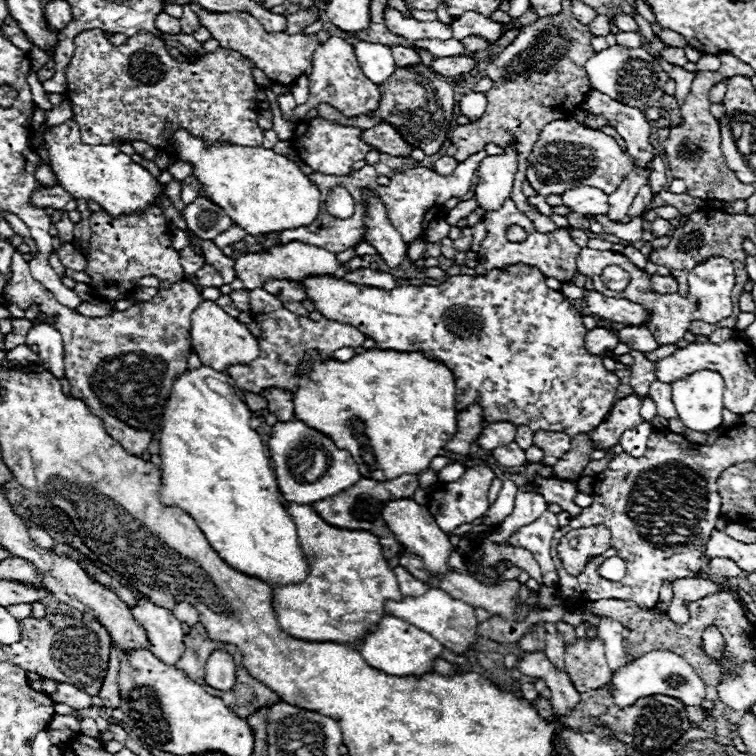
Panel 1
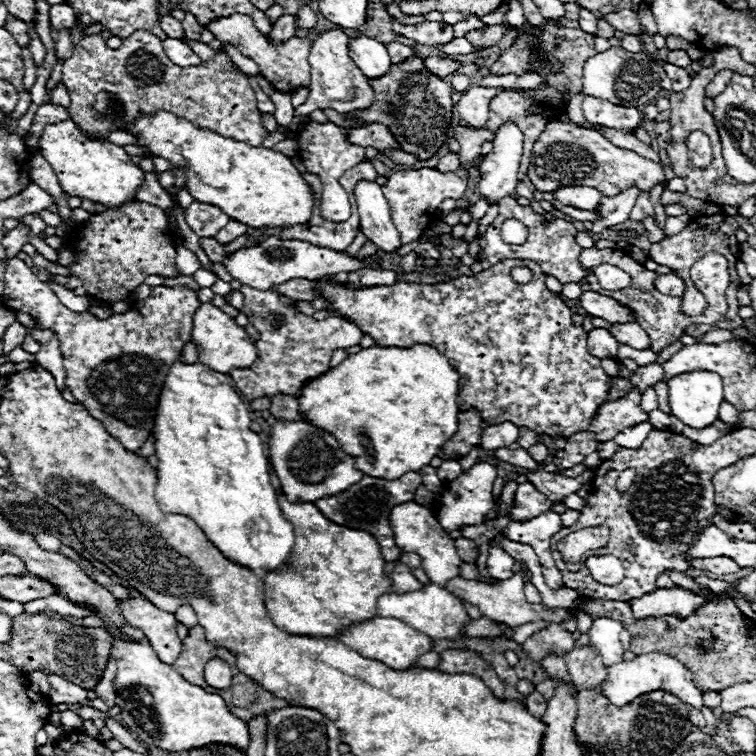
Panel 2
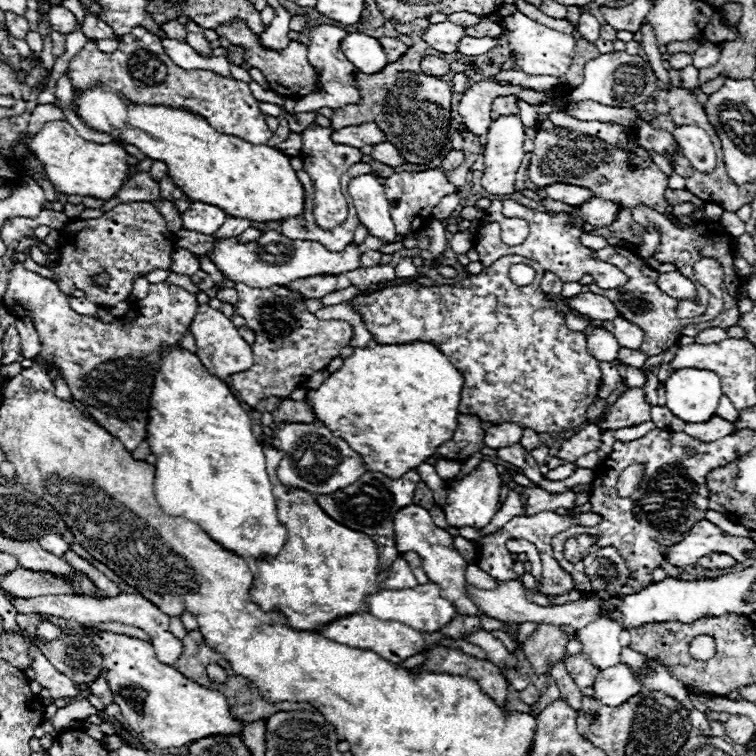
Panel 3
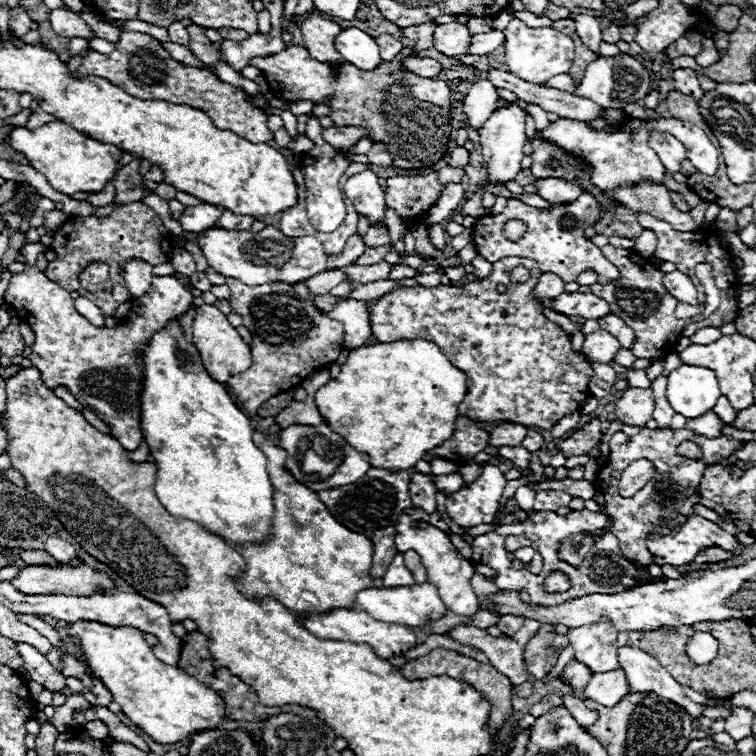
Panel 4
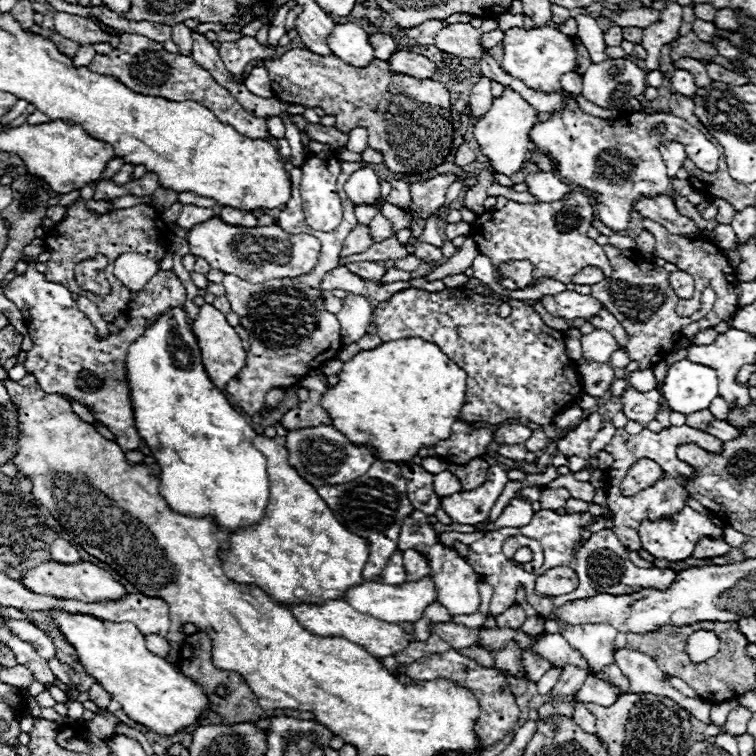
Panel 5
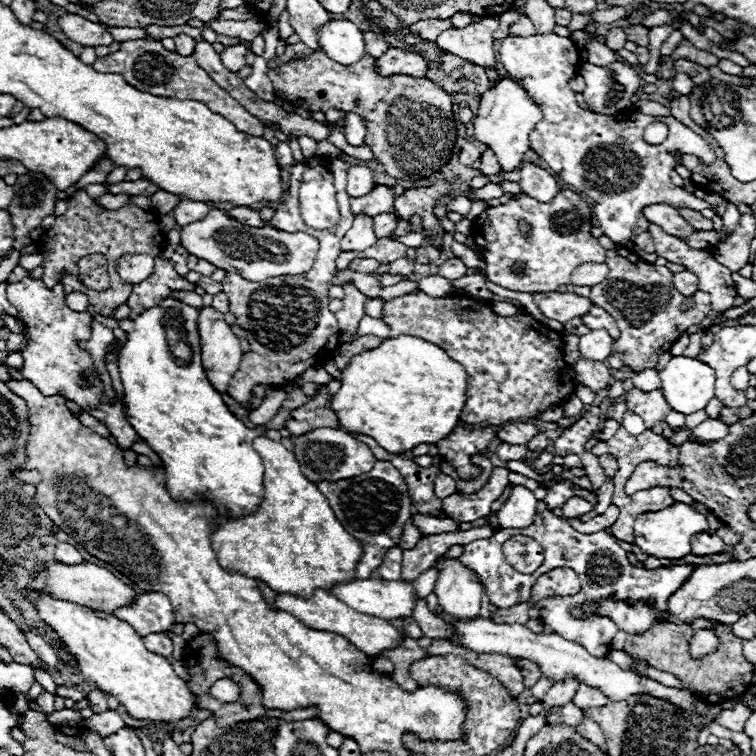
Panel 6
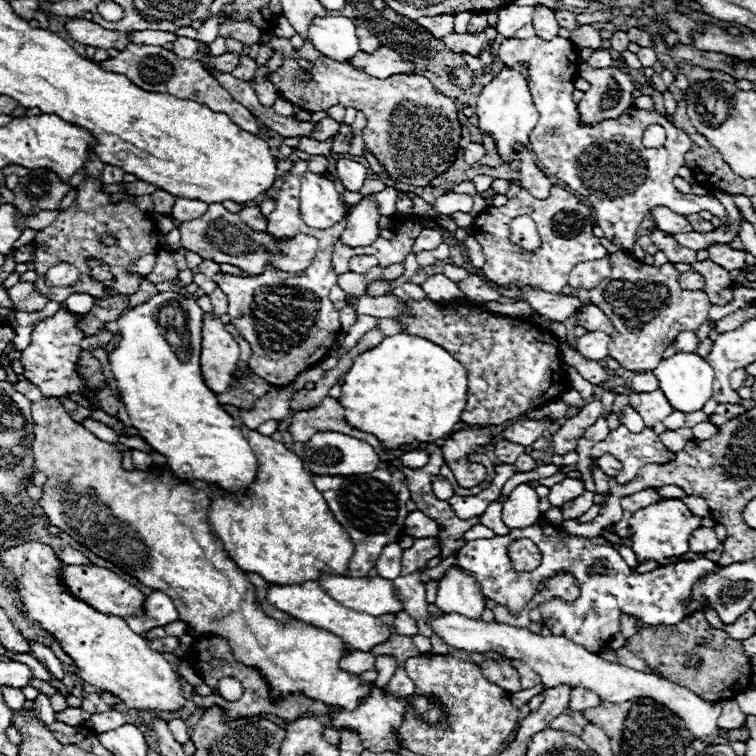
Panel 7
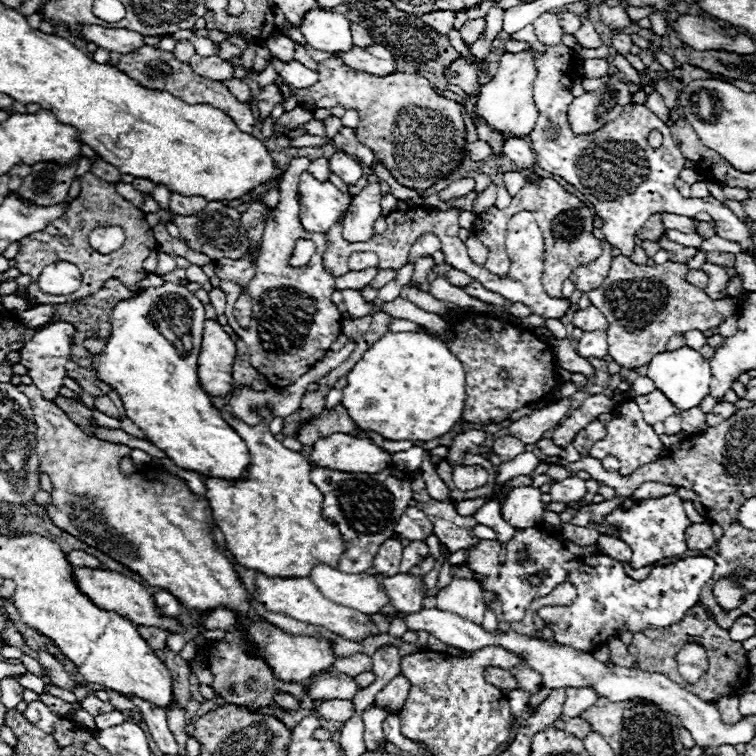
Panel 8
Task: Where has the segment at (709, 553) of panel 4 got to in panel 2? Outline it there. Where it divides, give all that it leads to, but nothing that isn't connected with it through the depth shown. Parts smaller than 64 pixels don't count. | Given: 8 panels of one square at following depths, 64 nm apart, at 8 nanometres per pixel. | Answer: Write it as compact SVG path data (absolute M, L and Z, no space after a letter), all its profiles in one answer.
M724 556L704 558L702 564L712 574L734 574L740 570L740 566L736 566L736 562L732 562L732 558L724 558Z

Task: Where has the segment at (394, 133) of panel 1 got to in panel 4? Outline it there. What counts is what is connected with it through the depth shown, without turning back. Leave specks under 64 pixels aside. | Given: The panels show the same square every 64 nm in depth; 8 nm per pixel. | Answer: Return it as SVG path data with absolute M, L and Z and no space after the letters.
M346 126L346 128L326 128L324 140L336 148L352 148L360 138L368 136L368 130L362 126Z

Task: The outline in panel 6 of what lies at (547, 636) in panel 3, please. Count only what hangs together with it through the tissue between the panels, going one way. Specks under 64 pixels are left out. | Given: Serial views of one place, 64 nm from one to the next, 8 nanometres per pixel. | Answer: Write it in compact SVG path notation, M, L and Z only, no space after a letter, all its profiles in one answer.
M520 660L520 662L516 662L516 666L520 668L520 672L522 672L522 676L524 676L524 686L526 686L526 688L532 688L532 686L542 678L540 668L538 668L534 662Z

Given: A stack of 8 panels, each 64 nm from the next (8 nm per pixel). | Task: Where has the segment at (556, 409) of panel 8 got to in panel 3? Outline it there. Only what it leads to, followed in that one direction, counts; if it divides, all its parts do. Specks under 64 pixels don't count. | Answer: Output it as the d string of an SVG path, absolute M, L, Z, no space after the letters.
M504 422L504 424L496 424L496 426L490 426L486 430L486 436L484 436L484 446L488 448L504 448L504 446L512 446L512 444L518 444L522 438L522 428L512 424L512 422Z

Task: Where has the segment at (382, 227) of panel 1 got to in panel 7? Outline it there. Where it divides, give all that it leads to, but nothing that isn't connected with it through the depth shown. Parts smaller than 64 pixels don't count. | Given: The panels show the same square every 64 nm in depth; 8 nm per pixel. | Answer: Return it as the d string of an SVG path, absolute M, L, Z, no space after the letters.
M338 158L336 160L336 172L344 182L344 188L350 192L360 192L360 188L364 186L364 180L368 178L368 168L354 162L354 160L346 160L346 158Z

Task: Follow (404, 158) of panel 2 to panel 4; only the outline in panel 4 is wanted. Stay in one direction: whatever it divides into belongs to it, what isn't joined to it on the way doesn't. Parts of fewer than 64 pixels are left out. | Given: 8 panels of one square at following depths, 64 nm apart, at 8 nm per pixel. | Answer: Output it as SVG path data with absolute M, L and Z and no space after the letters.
M374 144L372 150L368 152L370 164L380 164L380 166L392 166L392 154L388 152L386 144Z

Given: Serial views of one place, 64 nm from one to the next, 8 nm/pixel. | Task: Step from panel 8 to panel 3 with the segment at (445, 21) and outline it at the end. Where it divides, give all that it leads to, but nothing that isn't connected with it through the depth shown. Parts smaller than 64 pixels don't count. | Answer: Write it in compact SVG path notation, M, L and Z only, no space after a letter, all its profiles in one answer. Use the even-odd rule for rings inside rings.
M418 18L412 22L408 22L407 24L400 24L395 20L391 20L394 27L398 32L404 34L412 39L413 45L408 48L408 52L398 60L398 62L392 62L392 64L388 64L382 72L378 72L378 74L362 74L362 72L358 72L358 86L360 86L360 94L362 94L362 102L360 104L356 104L356 106L344 106L344 108L340 108L336 114L334 114L334 130L340 130L340 128L344 128L344 126L348 126L348 124L364 124L364 122L376 122L382 130L384 130L384 134L388 136L388 142L392 142L398 150L402 150L400 154L408 160L408 162L412 162L412 164L428 164L432 158L436 158L440 152L442 152L442 148L444 148L444 144L448 142L448 126L450 126L450 98L452 98L452 90L442 90L442 98L440 98L440 78L434 78L434 76L426 76L426 74L422 74L422 70L420 70L420 60L424 58L424 50L428 48L428 44L426 42L422 42L420 40L420 36L422 36L422 32L424 32L428 26L430 25L428 19L426 18ZM424 108L428 108L428 110L440 110L440 112L402 112L402 110L424 110Z

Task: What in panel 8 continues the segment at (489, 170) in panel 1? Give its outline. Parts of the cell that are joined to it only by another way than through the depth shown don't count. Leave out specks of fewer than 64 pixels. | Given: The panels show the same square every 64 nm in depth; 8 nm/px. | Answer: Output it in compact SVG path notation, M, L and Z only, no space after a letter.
M528 52L502 54L496 76L480 88L480 96L476 102L476 114L484 118L488 126L492 126L494 130L500 130L504 140L514 138L514 136L526 138L538 120L538 110L534 106L534 92L532 92L534 78L536 78L536 66Z

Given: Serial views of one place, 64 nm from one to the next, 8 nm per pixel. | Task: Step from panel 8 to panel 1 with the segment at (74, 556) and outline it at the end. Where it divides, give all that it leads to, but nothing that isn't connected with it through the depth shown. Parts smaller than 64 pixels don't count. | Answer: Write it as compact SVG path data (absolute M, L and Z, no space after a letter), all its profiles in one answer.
M28 528L28 534L38 546L44 546L44 550L50 550L54 546L54 540L42 528Z

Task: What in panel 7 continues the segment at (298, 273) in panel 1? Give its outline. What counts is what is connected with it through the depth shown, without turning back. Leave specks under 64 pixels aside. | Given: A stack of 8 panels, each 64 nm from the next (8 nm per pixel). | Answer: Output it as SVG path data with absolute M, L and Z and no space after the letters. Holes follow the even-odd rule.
M368 196L348 213L348 224L340 238L352 248L370 246L378 238L378 210L374 200ZM210 204L202 218L184 222L178 226L178 230L182 234L182 246L186 250L192 250L204 260L212 260L216 264L240 266L248 276L260 276L268 268L268 264L272 264L280 272L302 272L312 264L318 248L316 238L306 234L276 240L268 232L254 232L252 228L244 226L238 214L228 212L222 204Z

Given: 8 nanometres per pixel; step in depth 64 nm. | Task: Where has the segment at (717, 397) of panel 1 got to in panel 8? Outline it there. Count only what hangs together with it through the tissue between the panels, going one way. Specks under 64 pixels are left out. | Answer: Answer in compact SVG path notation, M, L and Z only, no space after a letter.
M682 346L674 352L662 352L656 354L652 358L652 362L648 364L648 378L654 380L656 388L662 390L666 394L666 398L670 398L670 402L678 408L678 410L690 410L700 406L702 398L706 398L710 394L710 380L712 380L712 370L706 358L702 358L696 350Z

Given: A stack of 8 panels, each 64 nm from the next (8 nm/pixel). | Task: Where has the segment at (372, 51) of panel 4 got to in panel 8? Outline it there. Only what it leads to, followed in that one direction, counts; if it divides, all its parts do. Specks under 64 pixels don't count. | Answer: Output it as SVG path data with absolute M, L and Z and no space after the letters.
M310 10L300 26L300 32L306 36L306 44L330 54L352 50L354 46L350 20L328 10Z

